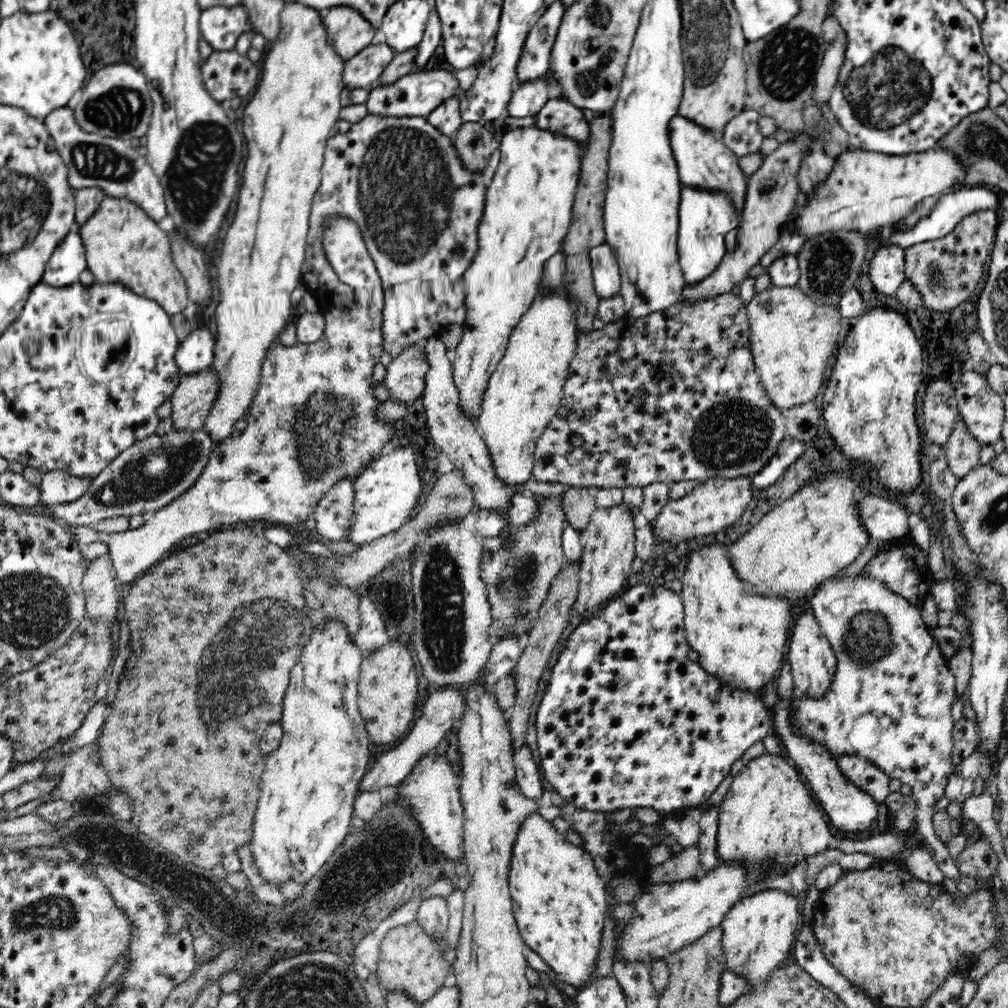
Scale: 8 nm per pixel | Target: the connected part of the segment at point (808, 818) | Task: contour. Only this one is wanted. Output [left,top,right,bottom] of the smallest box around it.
[718,751,834,876]

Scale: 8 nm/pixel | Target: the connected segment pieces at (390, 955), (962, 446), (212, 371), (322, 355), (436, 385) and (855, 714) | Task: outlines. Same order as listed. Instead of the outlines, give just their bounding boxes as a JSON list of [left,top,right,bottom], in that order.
[[377,919,454,1001],[942,421,981,479],[171,365,222,427],[69,218,394,585],[421,335,569,516],[792,575,960,878]]

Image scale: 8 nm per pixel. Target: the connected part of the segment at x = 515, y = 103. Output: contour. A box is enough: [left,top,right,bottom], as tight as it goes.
[505,77,548,118]

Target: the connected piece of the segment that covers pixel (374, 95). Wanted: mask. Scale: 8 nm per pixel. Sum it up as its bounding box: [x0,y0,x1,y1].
[367,69,461,118]

